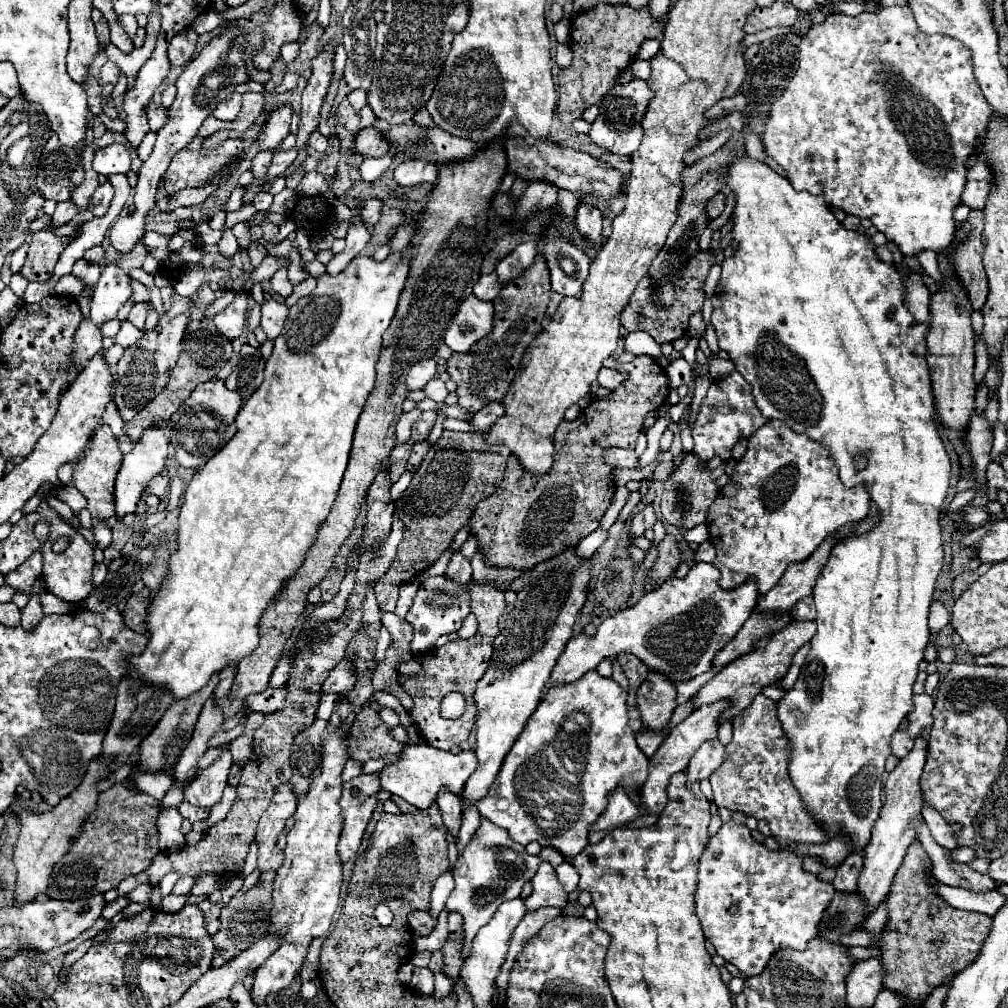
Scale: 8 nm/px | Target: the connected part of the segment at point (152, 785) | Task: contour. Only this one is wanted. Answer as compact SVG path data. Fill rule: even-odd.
M144 773L144 775L136 775L136 787L142 791L142 793L148 793L152 795L154 799L162 799L164 797L164 791L166 791L166 785L170 785L172 777L170 773Z

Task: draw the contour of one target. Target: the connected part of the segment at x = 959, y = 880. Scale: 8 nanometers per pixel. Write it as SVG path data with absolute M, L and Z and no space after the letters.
M926 823L924 827L920 827L920 839L922 847L926 849L930 861L932 861L932 873L936 875L936 879L940 879L942 883L946 885L952 885L952 887L964 887L964 889L972 889L972 891L990 891L996 887L996 883L988 877L988 875L982 875L978 871L974 871L970 865L964 865L964 863L956 863L950 859L948 851L944 851L944 847L940 847Z

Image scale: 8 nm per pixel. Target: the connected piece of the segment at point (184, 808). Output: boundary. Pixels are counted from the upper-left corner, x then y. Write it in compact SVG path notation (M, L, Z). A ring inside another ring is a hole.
M182 801L180 805L178 805L178 811L180 811L180 815L184 817L184 819L188 819L188 821L200 821L200 819L206 819L208 817L208 811L198 811L196 807L192 807L192 805L188 805L186 801Z

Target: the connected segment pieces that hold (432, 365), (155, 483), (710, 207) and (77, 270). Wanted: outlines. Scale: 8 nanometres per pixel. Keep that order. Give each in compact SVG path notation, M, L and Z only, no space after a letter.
M434 357L422 359L422 361L418 361L410 367L408 377L406 377L406 387L410 391L412 389L422 389L434 375L436 375L436 359Z
M162 469L156 477L152 477L148 489L150 493L154 493L156 497L162 499L162 495L168 491L168 485L170 485L170 477L168 477L168 469Z
M720 193L720 195L714 195L708 203L706 203L706 217L708 219L716 219L720 213L722 213L722 209L724 209L724 195Z
M80 259L74 263L74 269L72 273L78 277L78 279L84 279L84 285L94 289L94 285L98 283L98 277L100 277L100 267L96 263L88 263L86 259Z

